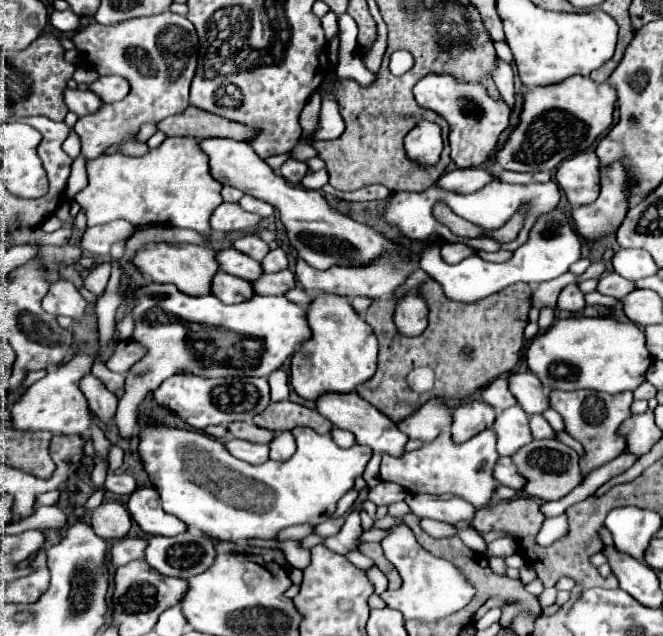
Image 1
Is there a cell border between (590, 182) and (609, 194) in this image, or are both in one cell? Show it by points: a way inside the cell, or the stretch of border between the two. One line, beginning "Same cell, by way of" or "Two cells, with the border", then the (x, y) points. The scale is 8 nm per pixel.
Two cells, with the border (571, 207), (590, 205), (590, 203), (596, 201), (596, 199), (599, 197), (601, 189), (601, 168)

